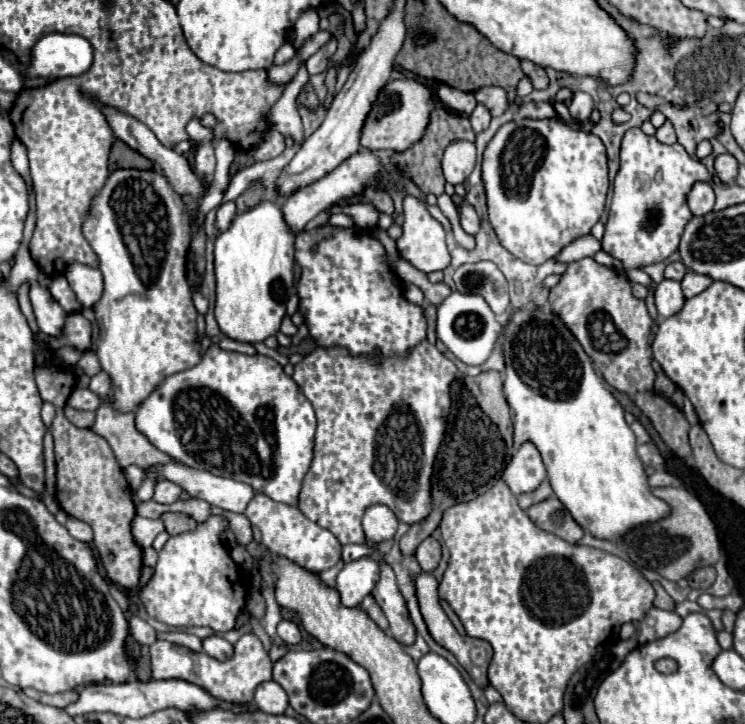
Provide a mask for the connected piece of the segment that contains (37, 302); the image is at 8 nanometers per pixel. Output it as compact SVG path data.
M32 282L30 300L32 300L34 316L36 316L40 330L52 338L62 336L64 320L68 314L60 308L60 304L56 304L56 300L52 300L52 294L48 292L48 288L42 288L40 284Z

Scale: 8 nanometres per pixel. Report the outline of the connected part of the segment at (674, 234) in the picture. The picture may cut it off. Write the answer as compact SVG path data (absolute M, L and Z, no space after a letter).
M630 128L622 140L620 170L614 180L614 198L608 212L602 250L616 258L624 272L640 270L672 256L678 250L684 226L692 220L686 196L694 182L716 182L716 176L678 142L668 146L658 142L656 136L646 136L640 128Z

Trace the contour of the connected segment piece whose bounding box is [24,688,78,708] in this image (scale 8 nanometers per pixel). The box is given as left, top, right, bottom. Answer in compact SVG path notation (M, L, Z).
M26 688L24 690L30 698L42 702L42 704L48 704L48 706L54 706L54 708L64 708L72 702L78 700L78 692L76 690L70 690L70 692L60 692L60 694L42 694L42 692L36 692L34 688Z

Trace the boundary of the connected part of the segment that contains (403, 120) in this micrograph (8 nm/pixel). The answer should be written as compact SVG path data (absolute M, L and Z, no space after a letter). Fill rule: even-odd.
M390 80L378 94L376 102L372 104L364 126L362 126L362 136L360 136L360 146L368 150L394 150L394 152L404 152L410 148L414 142L420 140L428 116L434 108L434 96L432 92L420 84L418 80Z

